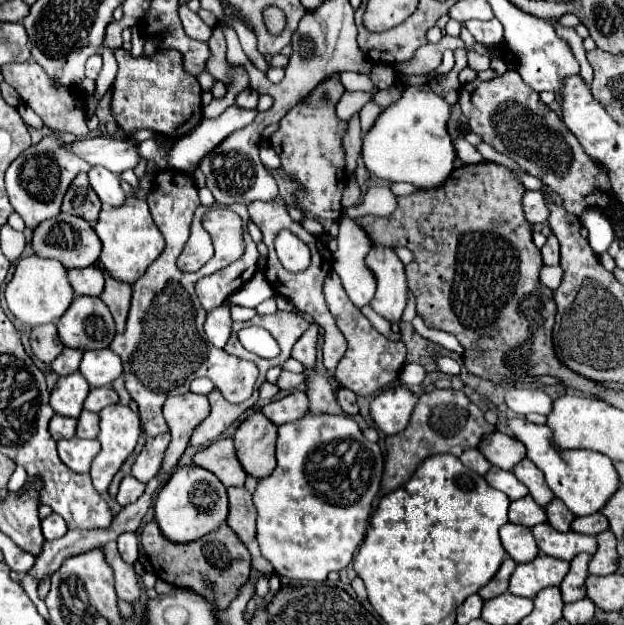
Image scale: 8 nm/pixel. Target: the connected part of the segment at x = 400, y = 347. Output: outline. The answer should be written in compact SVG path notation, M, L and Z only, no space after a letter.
M329 273L329 277L325 277L323 293L325 293L327 307L335 315L337 327L341 329L341 333L345 335L347 345L349 345L347 353L343 355L343 359L339 361L339 365L335 369L335 381L341 387L351 389L357 395L373 395L379 389L393 383L405 361L405 345L401 341L389 341L387 337L383 337L381 333L377 333L371 327L367 317L349 301L337 273Z

